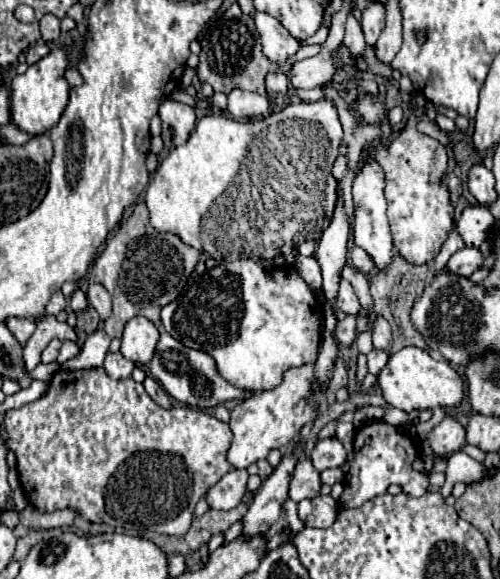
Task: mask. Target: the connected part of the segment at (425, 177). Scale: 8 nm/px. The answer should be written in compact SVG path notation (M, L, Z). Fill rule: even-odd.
M407 120L405 128L389 142L389 146L377 144L373 154L387 176L387 216L399 254L413 264L431 262L439 254L453 226L453 206L449 202L449 192L443 186L443 174L447 168L445 146L439 140L421 134L415 120Z

